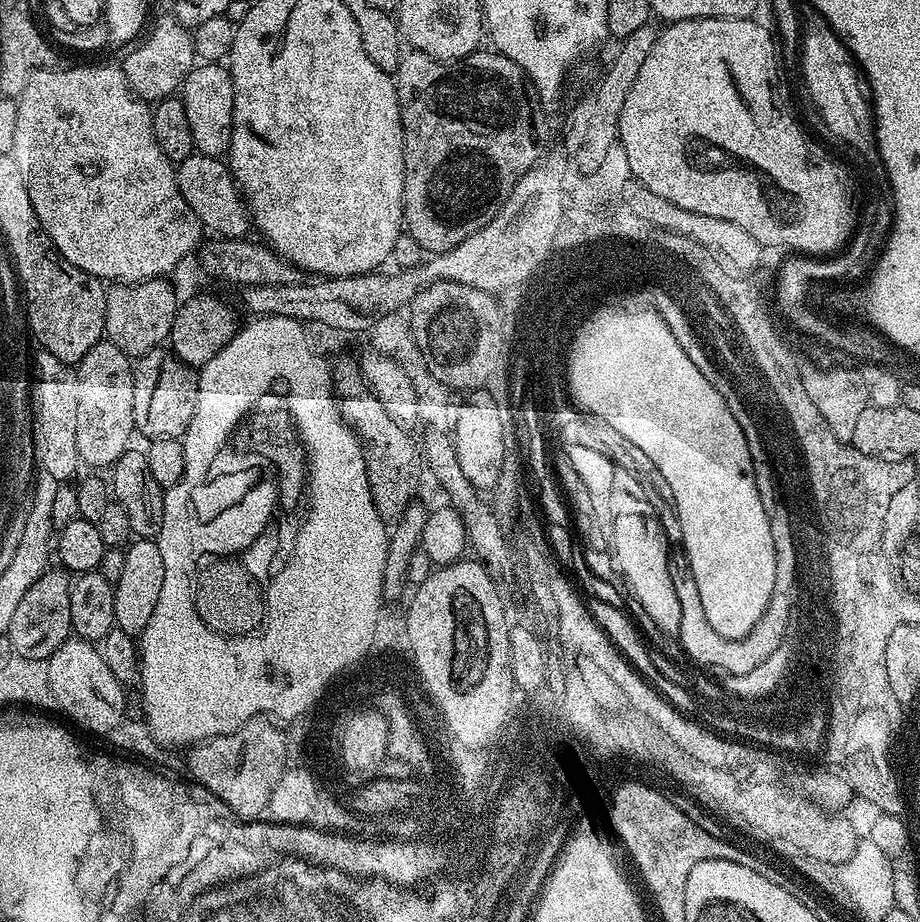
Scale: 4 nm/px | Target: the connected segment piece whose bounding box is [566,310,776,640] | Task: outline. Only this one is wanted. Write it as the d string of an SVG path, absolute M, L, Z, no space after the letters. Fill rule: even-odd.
M643 310L640 314L601 313L601 316L597 320L593 320L587 330L579 336L578 342L573 344L570 355L566 360L566 388L572 391L573 398L577 400L575 403L587 415L596 416L598 419L606 421L622 439L628 439L630 443L633 443L636 452L639 455L644 455L660 471L661 478L668 483L668 488L672 491L672 500L676 503L676 520L680 523L680 536L684 539L682 552L688 558L688 565L694 574L694 582L698 582L700 596L704 596L706 621L724 640L737 636L740 632L748 632L748 628L752 627L754 623L754 617L760 614L761 609L766 608L769 593L772 593L776 574L776 555L774 554L774 538L771 537L771 522L765 507L762 506L758 488L755 486L754 466L746 444L749 433L744 425L738 423L735 416L731 414L730 407L725 400L725 393L699 370L698 364L686 356L686 351L682 350L682 346L678 344L674 334L671 333L670 327L656 311Z

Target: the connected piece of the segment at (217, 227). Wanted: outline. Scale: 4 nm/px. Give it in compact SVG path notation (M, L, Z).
M193 152L186 159L179 161L176 181L187 205L194 210L195 216L207 231L214 231L212 233L225 239L241 239L251 231L248 207L243 203L243 196L239 192L231 169L221 157Z

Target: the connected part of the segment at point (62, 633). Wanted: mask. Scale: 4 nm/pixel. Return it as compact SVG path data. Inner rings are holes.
M49 567L34 582L18 602L18 610L14 610L14 618L10 618L6 635L12 643L13 653L25 662L47 661L48 657L54 654L54 650L58 650L58 646L65 644L73 635L70 616L73 581L67 571L55 567Z

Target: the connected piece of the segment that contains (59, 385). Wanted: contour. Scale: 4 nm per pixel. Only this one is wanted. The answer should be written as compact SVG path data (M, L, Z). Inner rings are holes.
M43 350L37 351L34 356L34 372L40 380L40 388L31 385L32 400L40 400L40 424L32 421L33 450L35 463L40 472L50 474L58 482L68 482L73 478L76 468L81 467L78 454L78 378L73 365L63 364L54 354Z

